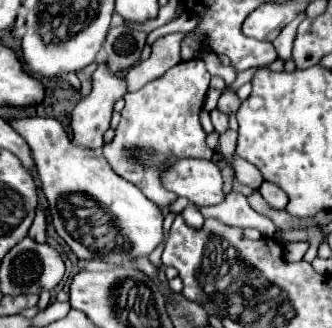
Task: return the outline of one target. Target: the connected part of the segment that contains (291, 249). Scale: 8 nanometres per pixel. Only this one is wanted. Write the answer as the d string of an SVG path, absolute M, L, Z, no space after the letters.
M302 242L302 244L290 243L285 247L285 260L300 262L306 250L308 250L308 242Z

